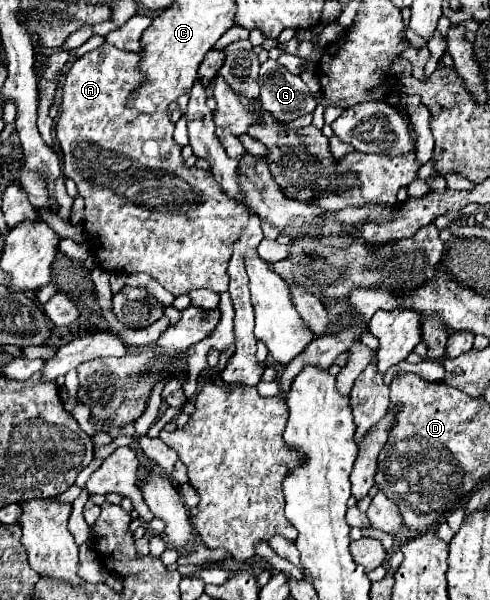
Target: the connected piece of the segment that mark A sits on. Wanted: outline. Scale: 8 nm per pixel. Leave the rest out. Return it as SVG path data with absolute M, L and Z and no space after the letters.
M105 43L99 49L89 51L83 57L79 57L73 63L71 71L67 71L67 75L65 75L63 97L61 97L61 107L59 107L59 121L55 125L55 133L57 133L59 147L63 151L63 173L65 173L65 177L71 177L77 183L77 191L85 199L87 243L91 245L93 255L97 257L99 265L109 273L139 273L139 271L149 273L175 297L181 295L181 293L187 293L193 287L205 287L205 289L211 289L215 293L223 293L229 287L227 265L229 265L229 259L233 255L233 245L241 237L245 225L253 219L251 209L247 205L231 199L229 195L225 195L221 191L219 183L213 179L211 169L199 169L199 167L185 167L183 165L181 147L173 141L173 129L175 127L169 121L169 113L145 115L145 113L139 113L139 111L133 111L133 109L125 107L125 101L127 101L129 93L133 91L133 87L137 87L137 71L133 71L133 67L137 67L137 53L127 53L127 51L121 51L117 47L109 47Z

